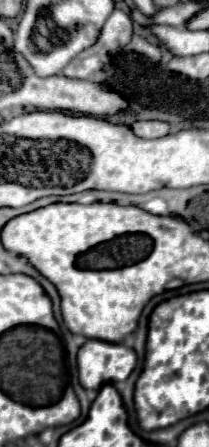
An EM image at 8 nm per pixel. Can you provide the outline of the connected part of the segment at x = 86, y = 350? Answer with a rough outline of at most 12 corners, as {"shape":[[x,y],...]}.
{"shape":[[90,339],[78,351],[84,389],[126,381],[134,349]]}

